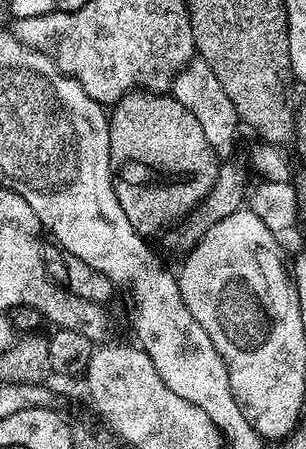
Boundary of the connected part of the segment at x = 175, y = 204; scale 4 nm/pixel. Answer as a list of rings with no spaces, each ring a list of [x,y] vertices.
[[[143,90],[128,93],[111,109],[108,129],[110,130],[110,170],[112,171],[114,194],[118,194],[118,202],[122,206],[122,211],[126,213],[126,218],[130,218],[130,226],[134,226],[134,230],[145,238],[152,238],[155,232],[160,232],[163,228],[170,227],[171,224],[179,225],[207,198],[214,182],[220,176],[221,157],[216,155],[210,142],[206,142],[206,134],[202,131],[201,124],[194,119],[194,114],[190,114],[190,110],[186,110],[186,106],[182,106],[182,102],[178,102],[171,94]]]

